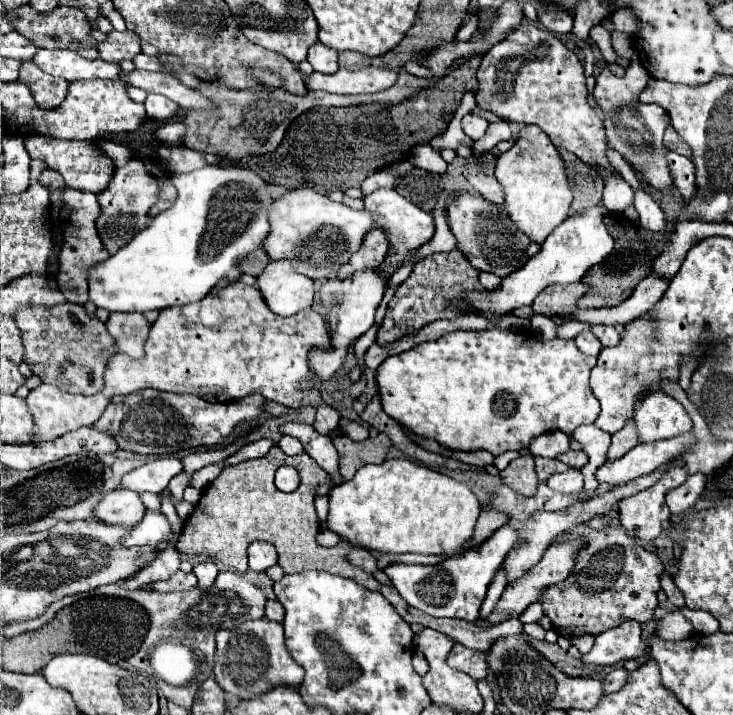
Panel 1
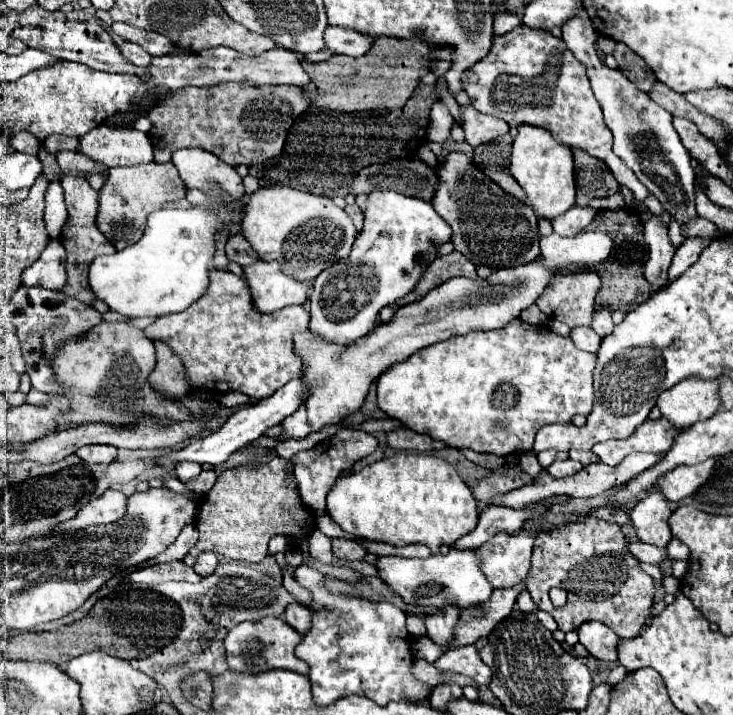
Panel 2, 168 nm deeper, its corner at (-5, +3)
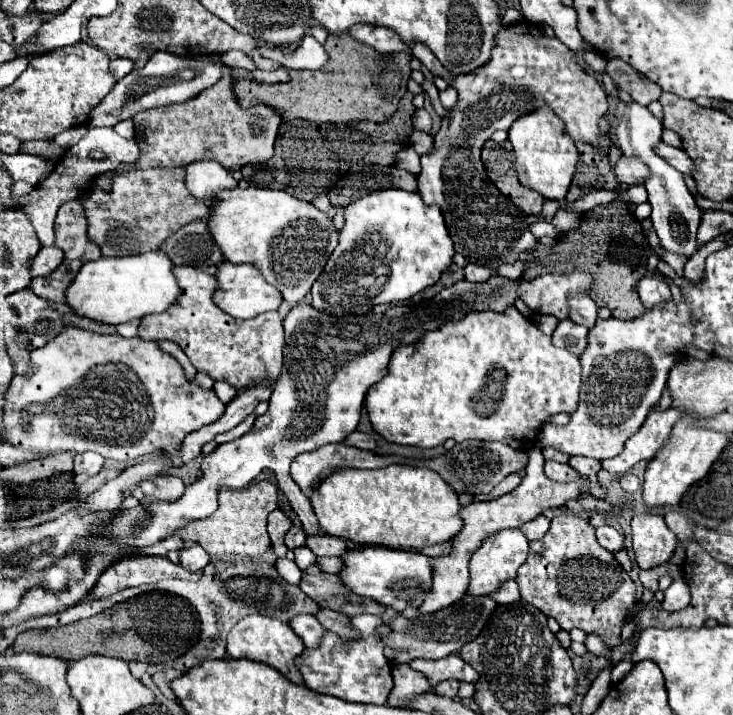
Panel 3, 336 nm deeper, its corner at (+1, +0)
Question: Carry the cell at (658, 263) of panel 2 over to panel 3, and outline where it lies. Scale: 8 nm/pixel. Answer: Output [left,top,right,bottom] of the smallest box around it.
[637,273,671,311]

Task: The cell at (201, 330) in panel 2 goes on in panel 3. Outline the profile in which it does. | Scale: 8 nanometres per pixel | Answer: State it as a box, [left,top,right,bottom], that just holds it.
[139,267,283,389]

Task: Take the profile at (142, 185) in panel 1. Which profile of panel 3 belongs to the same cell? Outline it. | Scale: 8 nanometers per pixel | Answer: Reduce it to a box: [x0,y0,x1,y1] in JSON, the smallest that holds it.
[83,169,209,257]

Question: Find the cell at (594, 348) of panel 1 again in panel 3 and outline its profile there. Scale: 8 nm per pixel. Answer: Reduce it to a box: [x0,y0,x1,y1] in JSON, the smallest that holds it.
[553,319,587,355]

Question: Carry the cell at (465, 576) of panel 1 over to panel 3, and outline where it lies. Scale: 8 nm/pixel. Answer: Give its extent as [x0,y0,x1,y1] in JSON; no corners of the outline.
[339,545,431,613]

